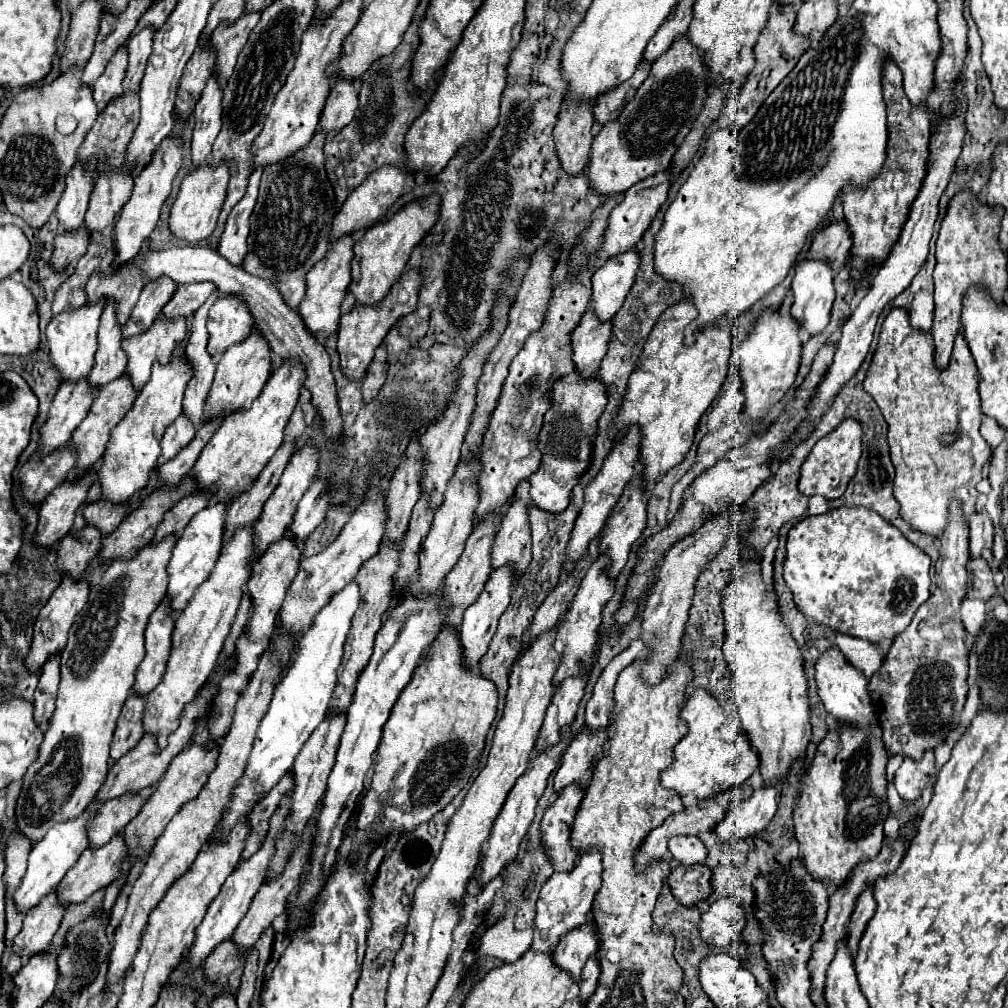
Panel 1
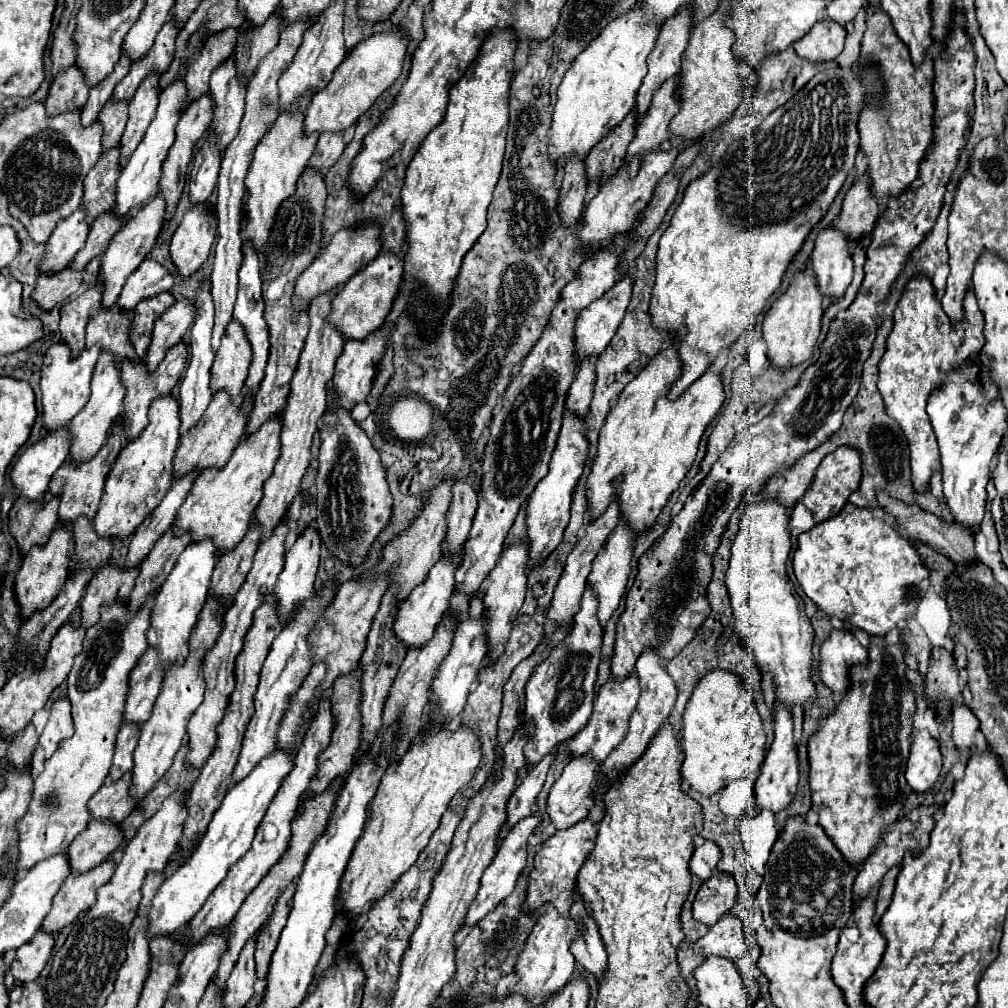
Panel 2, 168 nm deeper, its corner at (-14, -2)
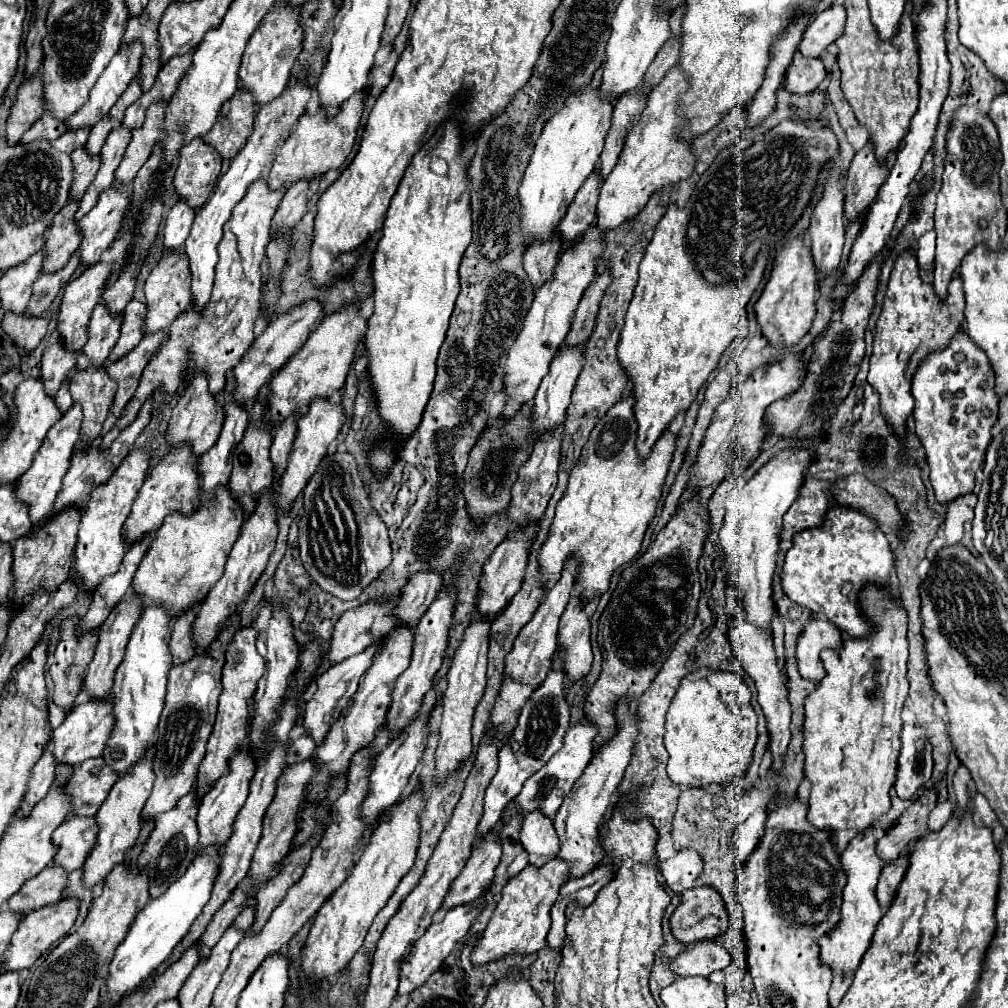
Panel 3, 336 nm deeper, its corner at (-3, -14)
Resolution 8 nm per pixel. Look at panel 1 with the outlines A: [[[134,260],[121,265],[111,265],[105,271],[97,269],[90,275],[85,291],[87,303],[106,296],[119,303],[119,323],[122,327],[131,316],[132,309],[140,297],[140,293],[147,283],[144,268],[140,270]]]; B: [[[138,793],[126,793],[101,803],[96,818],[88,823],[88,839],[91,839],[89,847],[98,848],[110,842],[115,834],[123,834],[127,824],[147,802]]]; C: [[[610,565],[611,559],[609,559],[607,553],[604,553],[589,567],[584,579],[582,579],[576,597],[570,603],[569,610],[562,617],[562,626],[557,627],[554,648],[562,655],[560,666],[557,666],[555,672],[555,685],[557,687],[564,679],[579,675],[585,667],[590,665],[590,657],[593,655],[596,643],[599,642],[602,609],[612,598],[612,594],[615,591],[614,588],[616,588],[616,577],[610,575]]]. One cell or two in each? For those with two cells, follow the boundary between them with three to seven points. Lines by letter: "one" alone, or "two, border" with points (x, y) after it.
A: one
B: one
C: one

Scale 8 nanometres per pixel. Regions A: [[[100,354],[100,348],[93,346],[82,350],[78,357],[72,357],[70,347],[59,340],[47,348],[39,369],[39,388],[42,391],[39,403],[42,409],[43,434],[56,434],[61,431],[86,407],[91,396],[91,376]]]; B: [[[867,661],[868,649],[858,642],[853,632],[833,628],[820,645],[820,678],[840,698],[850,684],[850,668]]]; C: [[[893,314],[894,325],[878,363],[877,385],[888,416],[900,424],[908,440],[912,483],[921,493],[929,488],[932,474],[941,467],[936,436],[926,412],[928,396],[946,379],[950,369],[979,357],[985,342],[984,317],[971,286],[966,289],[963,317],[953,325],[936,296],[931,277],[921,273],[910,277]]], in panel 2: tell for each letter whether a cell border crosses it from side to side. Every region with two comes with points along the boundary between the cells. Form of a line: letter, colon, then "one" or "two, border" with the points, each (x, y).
A: one
B: one
C: one

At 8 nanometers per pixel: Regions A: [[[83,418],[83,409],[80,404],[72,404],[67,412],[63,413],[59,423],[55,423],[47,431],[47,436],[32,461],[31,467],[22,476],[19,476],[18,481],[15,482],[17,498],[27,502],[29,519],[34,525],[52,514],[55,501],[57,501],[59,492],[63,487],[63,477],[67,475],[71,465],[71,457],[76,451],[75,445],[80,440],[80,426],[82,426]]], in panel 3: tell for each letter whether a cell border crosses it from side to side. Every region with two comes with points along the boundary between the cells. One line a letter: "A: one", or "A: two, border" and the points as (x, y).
A: one

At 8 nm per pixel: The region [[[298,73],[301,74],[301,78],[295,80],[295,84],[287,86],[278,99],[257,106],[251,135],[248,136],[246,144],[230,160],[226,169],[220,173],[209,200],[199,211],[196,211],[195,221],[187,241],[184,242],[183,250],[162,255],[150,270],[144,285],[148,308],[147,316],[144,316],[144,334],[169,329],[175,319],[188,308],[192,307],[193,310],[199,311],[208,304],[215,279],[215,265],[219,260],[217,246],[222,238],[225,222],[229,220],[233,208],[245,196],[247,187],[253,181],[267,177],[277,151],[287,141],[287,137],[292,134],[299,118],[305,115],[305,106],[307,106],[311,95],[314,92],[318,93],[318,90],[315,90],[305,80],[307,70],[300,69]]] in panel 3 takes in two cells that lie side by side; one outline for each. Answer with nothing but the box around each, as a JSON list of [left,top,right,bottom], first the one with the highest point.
[[183,69,318,311],[144,251,191,334]]

